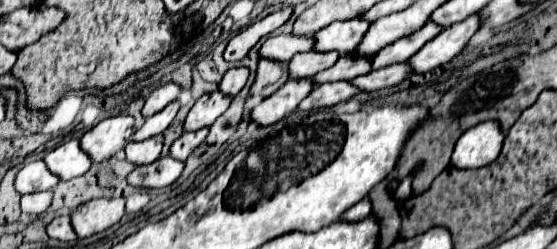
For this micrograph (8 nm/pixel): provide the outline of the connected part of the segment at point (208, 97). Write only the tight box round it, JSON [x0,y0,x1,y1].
[184,90,232,130]

